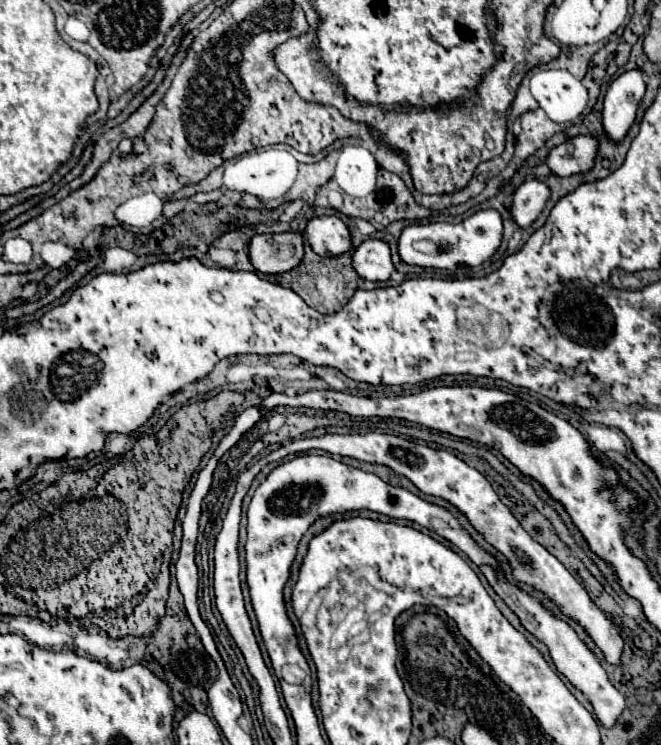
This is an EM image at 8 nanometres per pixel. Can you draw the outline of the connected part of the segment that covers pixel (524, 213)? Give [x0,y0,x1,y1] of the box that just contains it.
[513,178,549,228]

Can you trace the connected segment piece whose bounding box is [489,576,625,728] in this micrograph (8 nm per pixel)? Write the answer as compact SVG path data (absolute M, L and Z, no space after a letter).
M505 576L499 578L499 582L489 582L491 588L503 598L503 602L519 616L523 628L527 632L531 632L533 636L537 636L551 652L551 658L555 662L555 668L567 676L567 680L577 686L583 694L589 696L593 708L595 708L595 714L599 718L599 722L603 726L611 726L615 724L615 720L619 718L619 714L623 712L625 708L625 698L621 696L621 692L609 682L607 678L607 672L603 670L601 662L595 658L595 654L583 644L583 640L577 636L577 632L563 620L559 620L557 616L553 616L535 596L527 594L525 590L521 590L517 584L509 582Z

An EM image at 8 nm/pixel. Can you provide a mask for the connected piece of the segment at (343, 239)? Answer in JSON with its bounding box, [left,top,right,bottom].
[305,216,353,256]

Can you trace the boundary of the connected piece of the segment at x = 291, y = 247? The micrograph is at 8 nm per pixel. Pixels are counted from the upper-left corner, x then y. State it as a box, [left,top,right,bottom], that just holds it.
[249,232,303,274]

